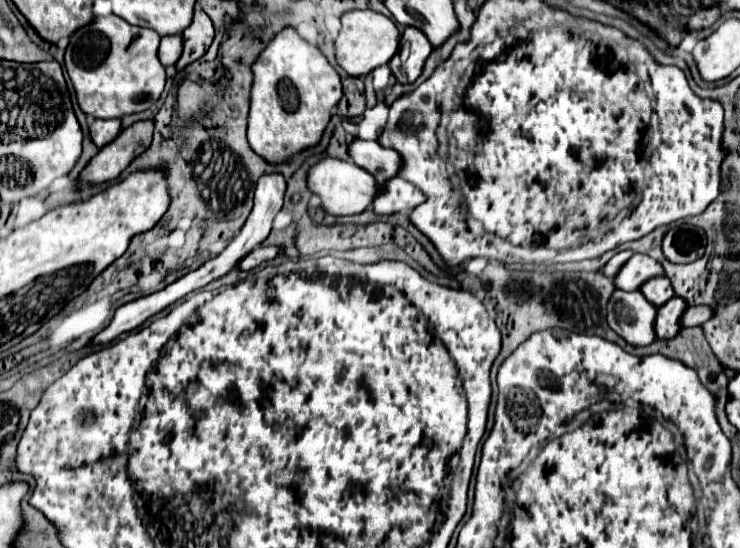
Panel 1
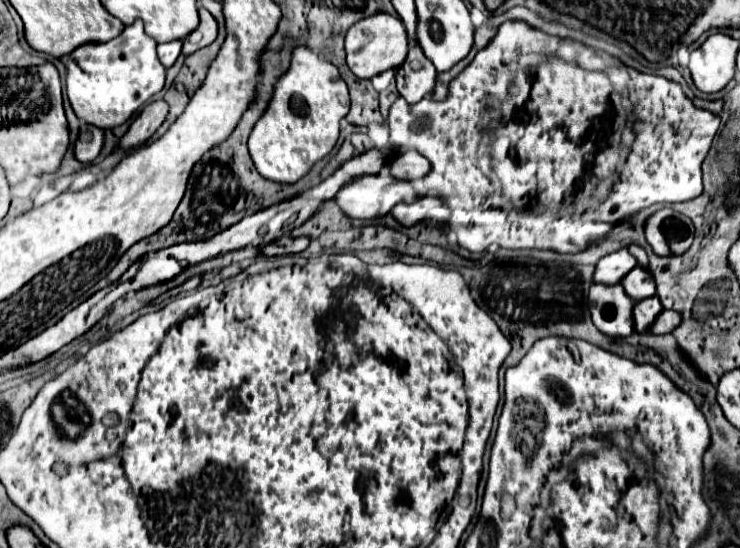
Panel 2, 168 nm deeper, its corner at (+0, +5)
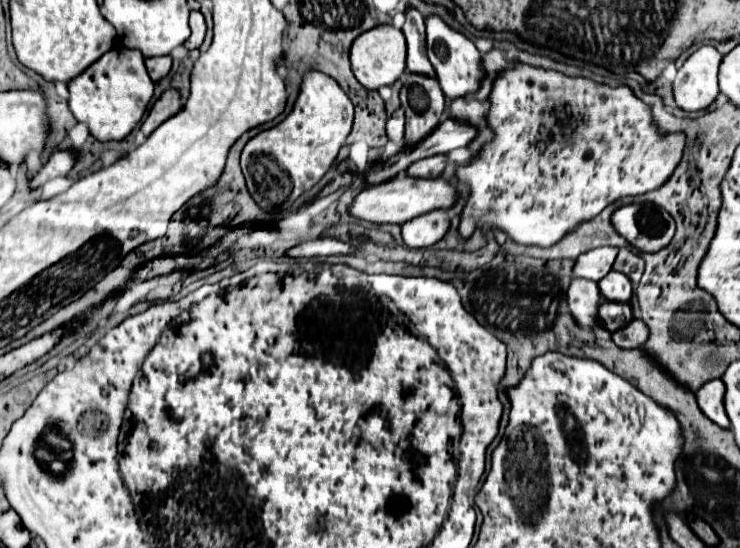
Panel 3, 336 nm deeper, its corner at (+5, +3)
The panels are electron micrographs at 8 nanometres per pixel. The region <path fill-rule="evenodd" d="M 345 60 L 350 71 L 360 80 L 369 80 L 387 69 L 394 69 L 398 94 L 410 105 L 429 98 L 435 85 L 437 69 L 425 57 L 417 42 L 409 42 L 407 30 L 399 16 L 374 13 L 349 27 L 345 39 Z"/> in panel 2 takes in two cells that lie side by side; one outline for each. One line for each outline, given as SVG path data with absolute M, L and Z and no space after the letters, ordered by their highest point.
M374 13L349 27L345 39L345 60L350 71L360 80L369 80L387 69L402 66L409 50L407 30L399 16Z
M419 43L409 44L408 54L402 66L394 69L398 94L410 105L429 98L435 85L437 69L425 57Z

